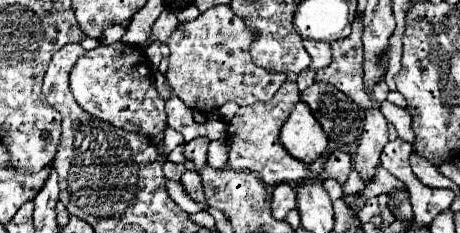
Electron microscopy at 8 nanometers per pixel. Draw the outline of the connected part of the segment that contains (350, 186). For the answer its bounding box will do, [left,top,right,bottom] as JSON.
[342,171,364,195]

